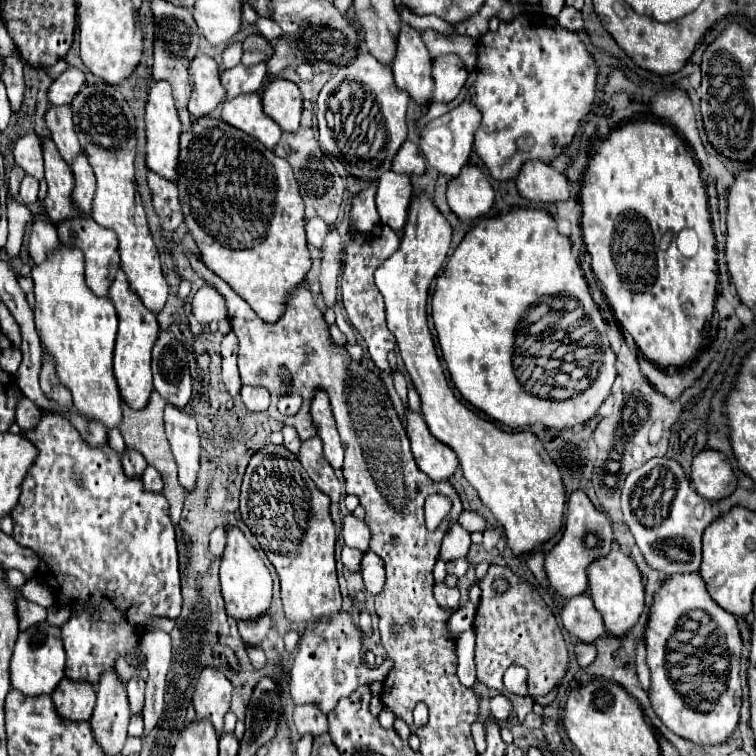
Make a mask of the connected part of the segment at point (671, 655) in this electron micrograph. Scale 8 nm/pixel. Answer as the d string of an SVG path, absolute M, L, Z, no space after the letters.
M699 572L671 576L657 590L649 610L645 626L647 656L645 662L651 672L649 700L655 714L663 724L699 746L717 746L729 740L739 722L741 708L741 680L739 680L739 656L741 656L741 634L733 614L723 610L705 590L705 582Z

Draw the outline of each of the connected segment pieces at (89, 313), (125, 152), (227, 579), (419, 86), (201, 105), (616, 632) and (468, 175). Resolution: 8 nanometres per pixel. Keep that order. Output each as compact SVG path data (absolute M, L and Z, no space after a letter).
M61 248L51 252L47 262L33 266L35 282L35 328L47 356L55 360L55 376L71 390L73 404L89 422L101 422L107 430L123 420L121 392L113 376L113 348L117 336L117 314L109 298L89 294L83 276L83 254Z
M85 84L73 98L71 110L81 148L89 158L97 178L97 192L93 198L93 220L97 220L97 224L101 226L115 230L119 238L121 270L125 272L133 292L139 296L143 306L157 314L167 300L167 282L161 274L159 254L145 220L141 196L135 190L135 116L121 92L105 84Z
M225 526L227 546L221 556L221 592L225 598L225 610L237 620L251 620L269 610L273 580L271 574L257 554L257 550L247 542L237 526Z
M409 24L401 26L391 70L397 86L407 90L419 104L429 104L433 100L431 56L421 34Z
M197 54L189 66L189 82L191 82L191 100L189 112L191 116L207 116L215 110L215 106L225 98L225 90L221 90L217 62L205 54Z
M613 548L607 556L597 558L587 568L589 576L589 594L595 602L595 608L601 612L605 628L613 636L623 636L639 620L645 606L645 588L637 564L619 548Z
M465 164L447 188L447 202L463 222L485 216L493 206L493 198L495 192L489 176L475 164Z

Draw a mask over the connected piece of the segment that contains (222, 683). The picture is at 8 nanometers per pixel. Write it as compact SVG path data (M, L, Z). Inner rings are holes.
M205 668L197 680L193 706L199 720L209 720L217 734L223 732L223 716L229 712L231 702L231 682L223 672L215 668Z

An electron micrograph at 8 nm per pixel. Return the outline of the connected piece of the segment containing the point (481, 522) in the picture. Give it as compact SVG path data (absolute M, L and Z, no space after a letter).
M463 512L459 516L459 524L461 528L465 528L467 532L483 532L485 530L485 518L479 516L477 512Z

